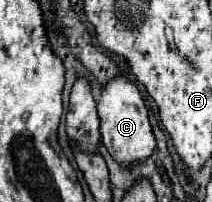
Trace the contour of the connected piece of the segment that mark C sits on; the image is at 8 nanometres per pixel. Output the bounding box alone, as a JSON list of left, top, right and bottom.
[96,74,156,164]

